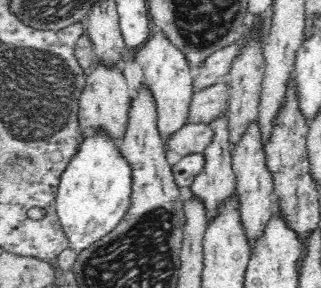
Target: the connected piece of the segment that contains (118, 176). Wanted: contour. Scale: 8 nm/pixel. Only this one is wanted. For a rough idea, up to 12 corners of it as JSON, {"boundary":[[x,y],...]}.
{"boundary":[[105,136],[61,176],[66,247],[100,242],[130,206],[130,167]]}

